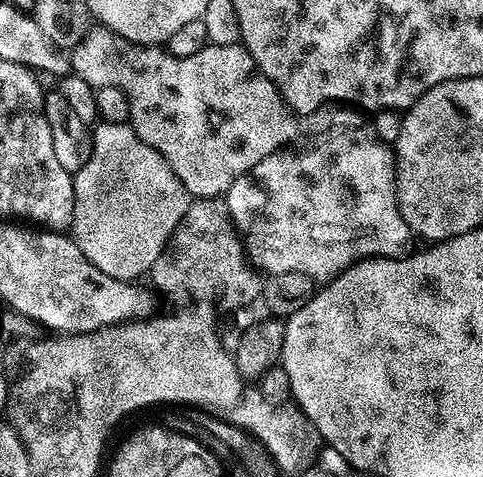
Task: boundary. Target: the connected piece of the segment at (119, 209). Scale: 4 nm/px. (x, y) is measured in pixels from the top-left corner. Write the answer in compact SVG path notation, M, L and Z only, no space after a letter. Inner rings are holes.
M102 121L92 129L90 158L74 179L74 223L72 236L80 251L104 275L116 281L137 282L145 278L160 259L168 239L176 231L180 219L188 211L191 196L176 179L172 167L148 143L144 143L129 124L117 125Z

